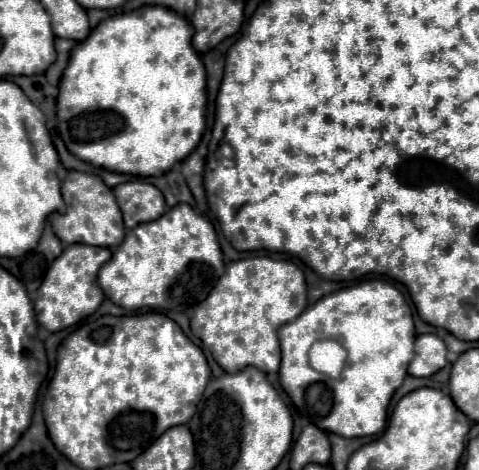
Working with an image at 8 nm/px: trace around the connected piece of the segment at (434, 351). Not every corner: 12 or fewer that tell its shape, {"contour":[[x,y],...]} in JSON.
{"contour":[[437,335],[415,339],[413,377],[431,377],[447,365]]}

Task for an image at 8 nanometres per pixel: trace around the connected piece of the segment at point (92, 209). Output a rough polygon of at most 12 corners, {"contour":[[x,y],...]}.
{"contour":[[69,171],[51,215],[61,243],[117,247],[121,209],[95,175]]}

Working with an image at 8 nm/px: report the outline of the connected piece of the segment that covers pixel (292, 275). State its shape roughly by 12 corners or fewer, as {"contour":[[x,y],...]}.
{"contour":[[231,263],[193,307],[227,373],[277,373],[277,331],[307,307],[295,263]]}

